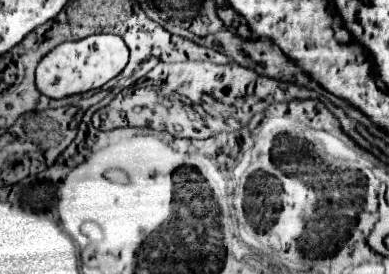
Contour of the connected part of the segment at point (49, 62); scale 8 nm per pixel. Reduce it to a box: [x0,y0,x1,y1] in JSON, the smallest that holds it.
[36,33,128,99]

